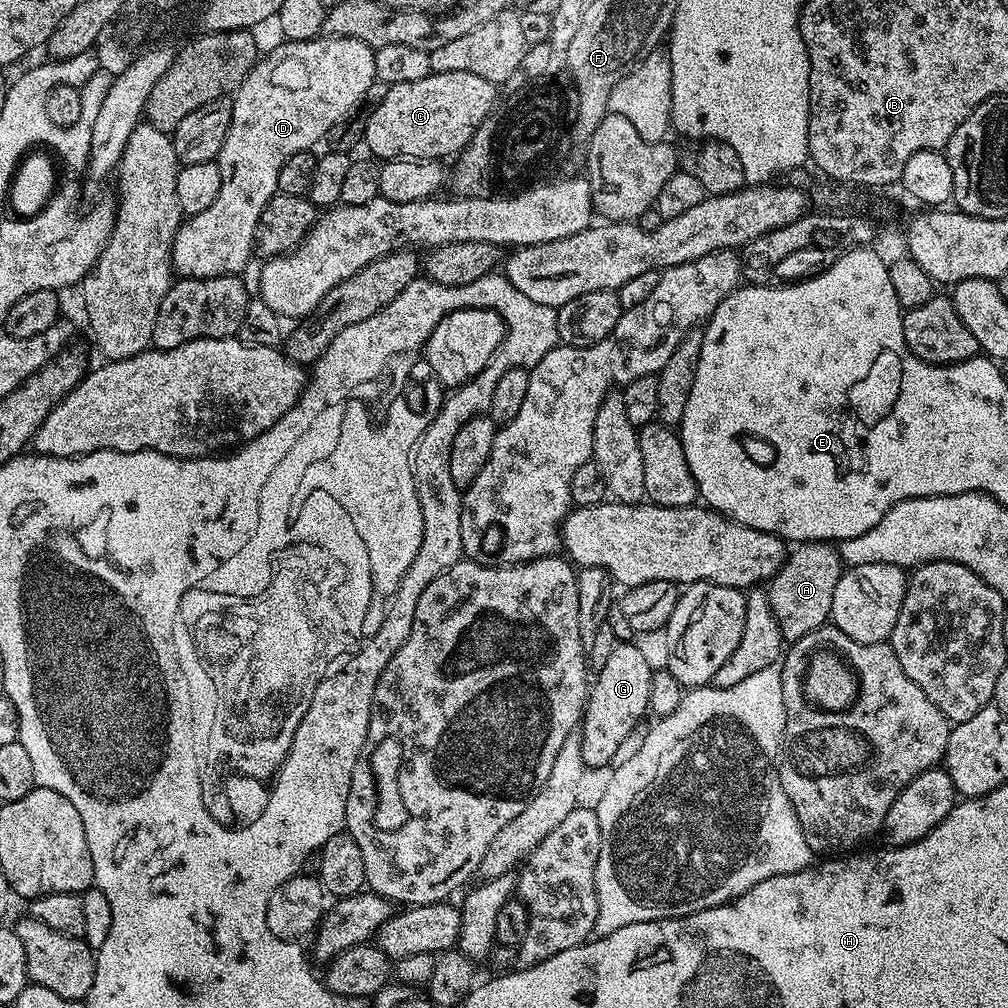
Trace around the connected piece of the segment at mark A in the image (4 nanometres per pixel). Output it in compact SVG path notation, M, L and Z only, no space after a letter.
M800 542L787 553L782 567L767 585L768 601L786 642L806 638L814 630L825 627L832 615L834 586L842 571L839 551L828 542Z

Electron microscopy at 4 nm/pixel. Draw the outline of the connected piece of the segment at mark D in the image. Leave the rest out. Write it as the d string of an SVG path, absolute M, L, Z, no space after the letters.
M330 36L327 38L317 38L314 40L289 40L280 42L280 45L273 50L269 56L261 55L256 61L256 65L246 74L242 86L232 96L232 117L230 118L230 130L226 134L226 142L222 142L222 150L219 159L222 161L222 190L218 190L218 198L207 210L202 210L202 214L189 216L181 223L176 231L176 237L172 243L172 266L181 277L201 280L202 278L214 278L215 276L235 276L243 273L243 268L247 266L248 259L253 259L254 245L256 242L256 227L262 218L262 210L266 210L266 202L270 202L272 196L277 195L278 174L282 171L282 166L286 166L286 158L290 158L299 152L306 152L315 149L315 144L325 139L328 133L333 131L356 107L360 104L360 99L371 90L372 84L376 80L376 67L374 58L376 53L366 42L358 38L349 36Z

